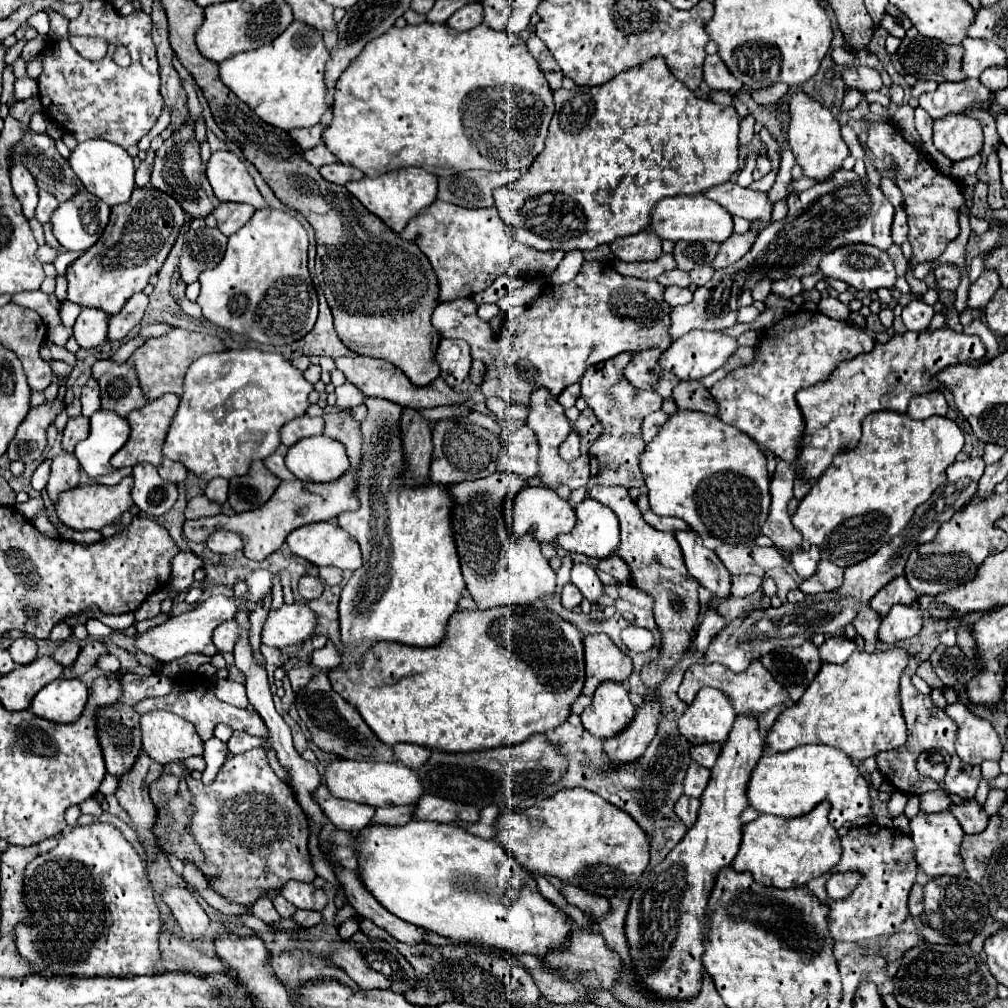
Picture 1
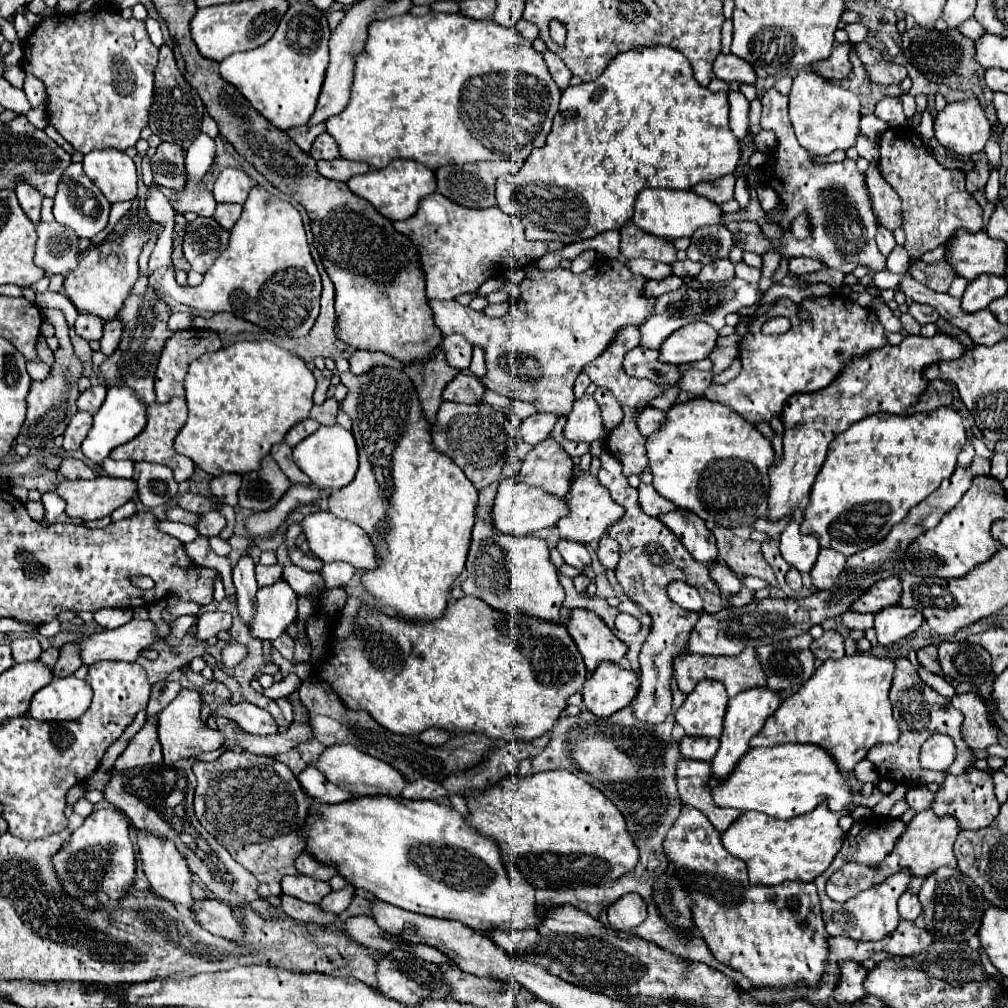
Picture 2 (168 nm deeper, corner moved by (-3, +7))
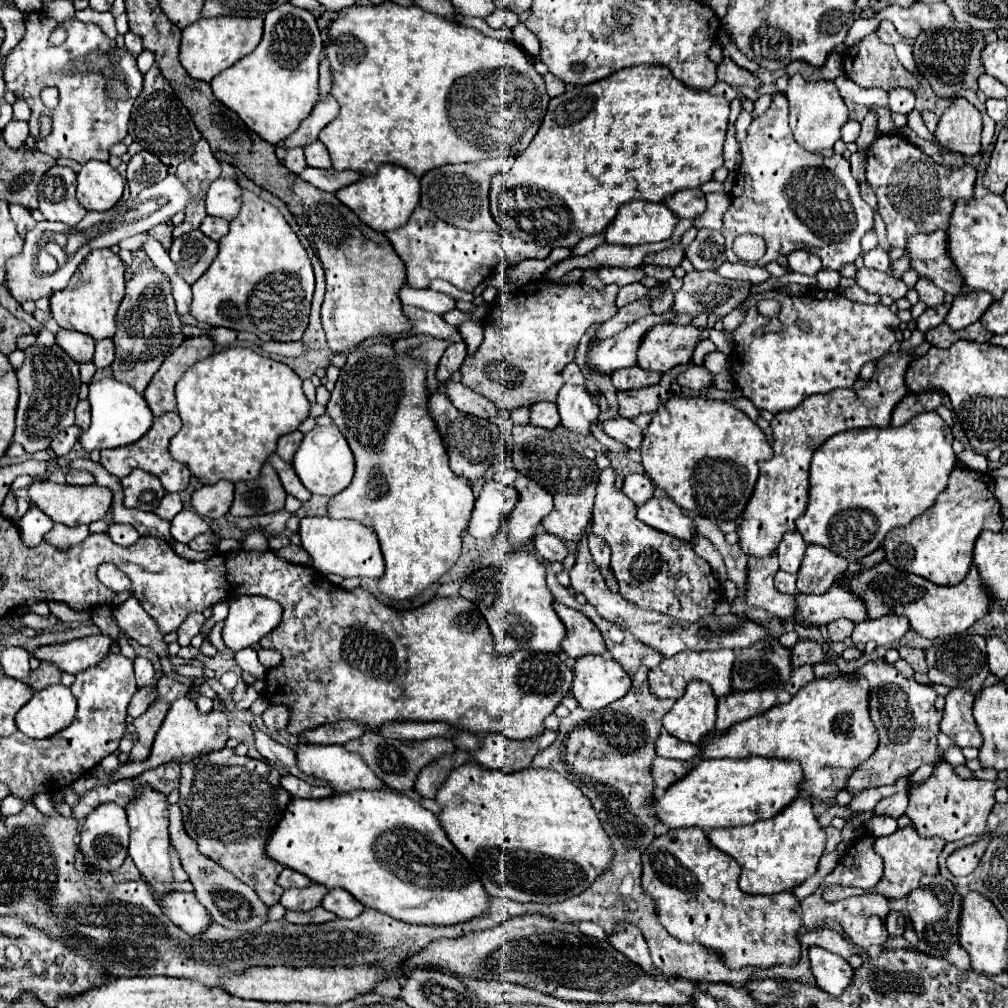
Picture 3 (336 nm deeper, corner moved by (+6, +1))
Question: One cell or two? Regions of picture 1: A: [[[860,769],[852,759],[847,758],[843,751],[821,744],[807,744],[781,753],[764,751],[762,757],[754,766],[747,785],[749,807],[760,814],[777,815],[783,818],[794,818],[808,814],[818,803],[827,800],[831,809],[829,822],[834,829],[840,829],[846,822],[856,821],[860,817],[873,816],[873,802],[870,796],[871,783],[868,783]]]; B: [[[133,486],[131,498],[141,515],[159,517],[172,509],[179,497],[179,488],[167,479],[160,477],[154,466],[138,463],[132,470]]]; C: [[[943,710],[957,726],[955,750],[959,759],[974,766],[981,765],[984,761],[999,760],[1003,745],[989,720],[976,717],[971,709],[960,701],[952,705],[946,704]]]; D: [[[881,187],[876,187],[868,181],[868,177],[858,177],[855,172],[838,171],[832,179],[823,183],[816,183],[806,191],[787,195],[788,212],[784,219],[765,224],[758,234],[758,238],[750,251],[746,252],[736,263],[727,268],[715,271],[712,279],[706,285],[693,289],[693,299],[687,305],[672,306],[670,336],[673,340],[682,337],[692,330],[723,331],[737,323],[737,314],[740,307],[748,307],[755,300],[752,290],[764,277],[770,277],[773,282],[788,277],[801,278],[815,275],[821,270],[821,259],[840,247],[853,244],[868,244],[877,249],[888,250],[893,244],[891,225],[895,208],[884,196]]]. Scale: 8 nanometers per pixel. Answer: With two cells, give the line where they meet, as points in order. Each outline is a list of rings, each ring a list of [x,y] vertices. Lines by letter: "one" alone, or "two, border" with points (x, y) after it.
A: one
B: one
C: one
D: one

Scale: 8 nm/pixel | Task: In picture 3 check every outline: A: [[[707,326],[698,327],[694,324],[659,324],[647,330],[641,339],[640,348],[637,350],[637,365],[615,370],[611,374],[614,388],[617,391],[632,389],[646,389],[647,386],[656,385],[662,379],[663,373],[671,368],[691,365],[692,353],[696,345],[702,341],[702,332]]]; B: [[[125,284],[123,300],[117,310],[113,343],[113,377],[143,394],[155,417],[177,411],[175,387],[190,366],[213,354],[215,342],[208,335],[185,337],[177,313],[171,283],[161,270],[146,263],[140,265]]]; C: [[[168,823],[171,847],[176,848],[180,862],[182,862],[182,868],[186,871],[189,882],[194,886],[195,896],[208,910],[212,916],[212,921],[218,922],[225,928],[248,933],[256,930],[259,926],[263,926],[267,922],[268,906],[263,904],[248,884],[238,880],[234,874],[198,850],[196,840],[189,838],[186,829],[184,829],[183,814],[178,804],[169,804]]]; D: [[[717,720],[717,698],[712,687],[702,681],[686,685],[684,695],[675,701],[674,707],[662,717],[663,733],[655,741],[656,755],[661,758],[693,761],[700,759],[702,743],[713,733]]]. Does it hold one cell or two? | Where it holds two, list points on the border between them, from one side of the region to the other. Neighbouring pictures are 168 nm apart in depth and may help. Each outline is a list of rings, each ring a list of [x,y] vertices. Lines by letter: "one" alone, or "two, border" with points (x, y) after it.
A: two, border (636, 365), (643, 369), (652, 369), (662, 373)
B: two, border (185, 337), (161, 362), (143, 393)
C: one
D: two, border (664, 730), (673, 737), (700, 745)

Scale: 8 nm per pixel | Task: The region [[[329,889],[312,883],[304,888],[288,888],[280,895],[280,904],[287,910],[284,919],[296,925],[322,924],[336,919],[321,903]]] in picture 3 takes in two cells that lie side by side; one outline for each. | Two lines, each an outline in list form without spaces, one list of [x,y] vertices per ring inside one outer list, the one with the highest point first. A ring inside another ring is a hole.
[[[312,883],[304,888],[288,888],[280,895],[280,904],[288,910],[307,911],[321,905],[329,889],[323,884]]]
[[[321,905],[307,911],[288,910],[284,916],[284,919],[286,919],[287,922],[296,925],[322,924],[325,922],[331,922],[336,918],[336,914],[324,910]]]

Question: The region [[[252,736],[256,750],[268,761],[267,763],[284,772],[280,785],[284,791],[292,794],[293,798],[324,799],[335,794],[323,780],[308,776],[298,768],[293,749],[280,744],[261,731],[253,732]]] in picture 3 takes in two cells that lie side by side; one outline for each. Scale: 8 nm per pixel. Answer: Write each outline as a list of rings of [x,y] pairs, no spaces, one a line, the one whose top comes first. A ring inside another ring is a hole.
[[[261,731],[253,732],[252,736],[256,750],[260,752],[272,767],[277,767],[284,774],[294,775],[311,786],[327,787],[323,780],[314,778],[314,776],[308,776],[298,768],[296,753],[293,749],[280,744],[276,740],[273,740],[273,738],[270,738],[268,734],[264,734]]]
[[[282,774],[280,785],[284,791],[299,799],[324,799],[330,798],[335,792],[325,786],[311,786],[294,775]]]

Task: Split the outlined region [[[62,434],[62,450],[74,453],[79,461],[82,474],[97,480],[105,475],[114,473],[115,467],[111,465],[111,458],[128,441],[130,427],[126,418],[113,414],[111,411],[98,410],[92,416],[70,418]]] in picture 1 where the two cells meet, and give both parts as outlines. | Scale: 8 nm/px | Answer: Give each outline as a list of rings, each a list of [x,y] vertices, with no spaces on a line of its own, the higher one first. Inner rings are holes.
[[[103,410],[93,413],[89,422],[88,437],[76,444],[73,453],[78,458],[82,474],[97,480],[114,473],[111,458],[128,441],[130,427],[126,418]]]
[[[80,415],[80,417],[68,419],[62,434],[62,450],[72,453],[76,444],[88,437],[90,432],[90,422],[88,417]]]

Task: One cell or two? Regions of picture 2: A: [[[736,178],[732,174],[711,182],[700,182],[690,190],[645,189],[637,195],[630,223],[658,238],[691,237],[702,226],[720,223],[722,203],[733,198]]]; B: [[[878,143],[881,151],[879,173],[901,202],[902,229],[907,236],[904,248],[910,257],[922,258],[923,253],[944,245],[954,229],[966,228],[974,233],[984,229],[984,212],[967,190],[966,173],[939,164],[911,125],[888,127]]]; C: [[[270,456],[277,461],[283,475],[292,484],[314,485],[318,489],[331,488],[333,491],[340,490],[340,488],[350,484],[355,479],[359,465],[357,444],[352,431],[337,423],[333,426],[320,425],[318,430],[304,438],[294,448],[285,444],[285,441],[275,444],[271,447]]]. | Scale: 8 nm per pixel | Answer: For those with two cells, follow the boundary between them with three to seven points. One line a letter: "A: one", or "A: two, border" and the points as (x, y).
A: two, border (690, 190), (710, 199), (718, 205)
B: one
C: two, border (292, 448), (291, 456), (294, 463), (312, 484)

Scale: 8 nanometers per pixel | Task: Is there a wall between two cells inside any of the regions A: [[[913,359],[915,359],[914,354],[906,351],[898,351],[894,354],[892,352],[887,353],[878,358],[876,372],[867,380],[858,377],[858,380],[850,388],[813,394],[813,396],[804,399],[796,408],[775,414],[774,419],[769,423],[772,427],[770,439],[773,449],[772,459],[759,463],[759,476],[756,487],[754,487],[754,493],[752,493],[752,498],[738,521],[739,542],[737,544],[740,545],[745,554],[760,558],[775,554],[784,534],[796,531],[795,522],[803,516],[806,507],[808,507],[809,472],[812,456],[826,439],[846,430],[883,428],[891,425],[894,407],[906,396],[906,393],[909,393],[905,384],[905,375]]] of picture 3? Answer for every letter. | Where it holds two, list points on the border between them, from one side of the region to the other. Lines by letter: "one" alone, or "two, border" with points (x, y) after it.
A: one

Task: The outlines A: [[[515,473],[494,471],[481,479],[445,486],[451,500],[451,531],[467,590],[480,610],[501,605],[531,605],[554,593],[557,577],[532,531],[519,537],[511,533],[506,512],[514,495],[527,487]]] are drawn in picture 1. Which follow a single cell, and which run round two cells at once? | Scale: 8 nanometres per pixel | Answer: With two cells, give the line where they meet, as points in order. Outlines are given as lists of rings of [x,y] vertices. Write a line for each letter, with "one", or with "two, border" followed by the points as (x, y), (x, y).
A: one

